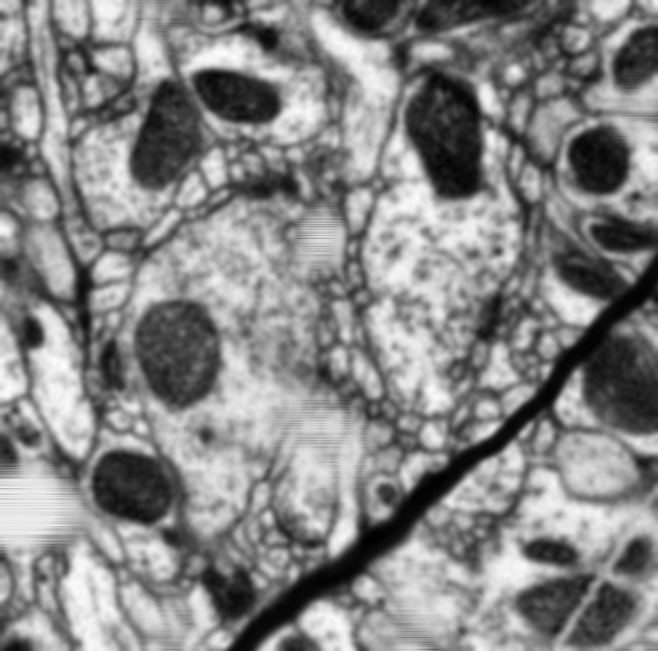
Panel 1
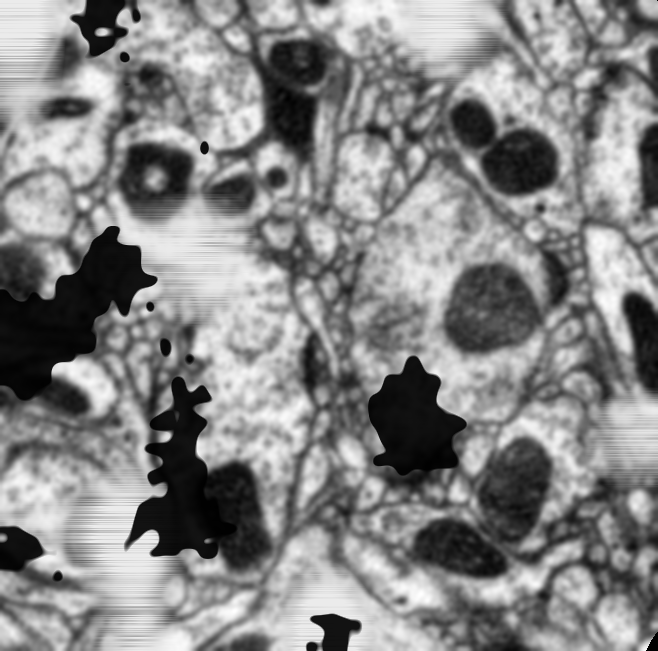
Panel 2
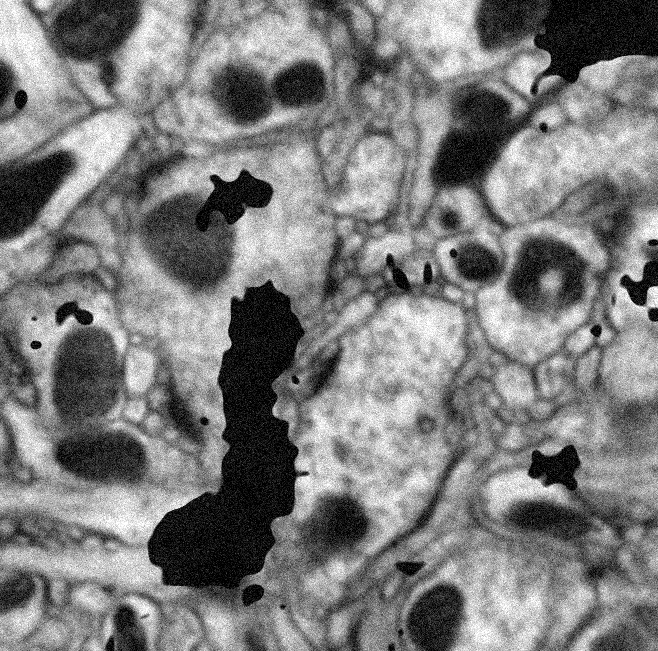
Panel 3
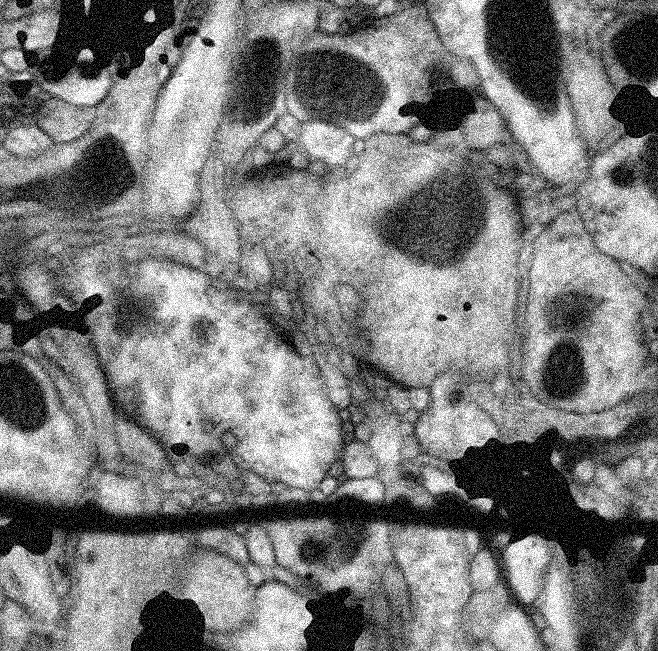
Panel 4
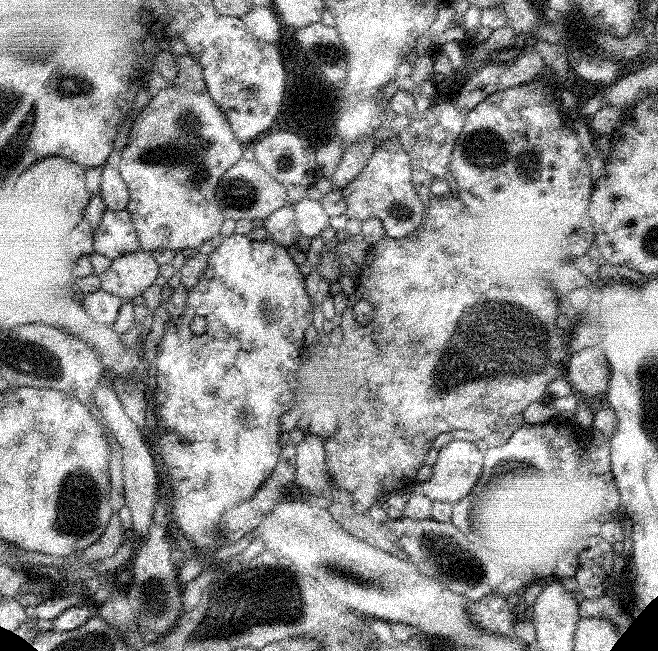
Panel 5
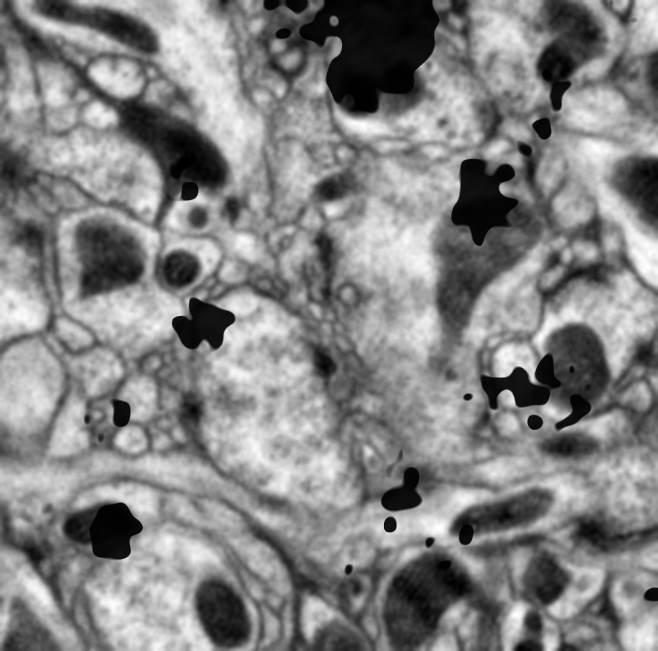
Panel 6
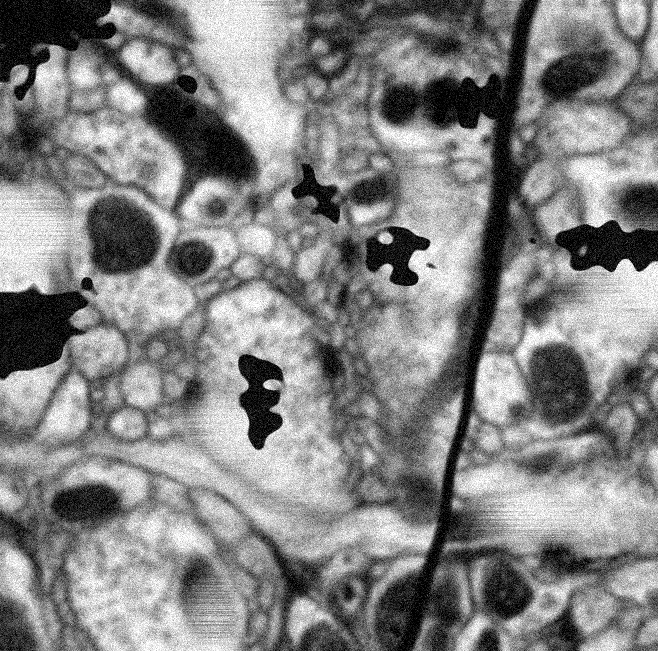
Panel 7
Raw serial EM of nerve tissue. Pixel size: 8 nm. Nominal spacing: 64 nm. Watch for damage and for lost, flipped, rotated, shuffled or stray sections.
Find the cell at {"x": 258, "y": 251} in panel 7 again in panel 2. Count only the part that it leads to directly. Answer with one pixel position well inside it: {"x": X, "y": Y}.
{"x": 323, "y": 241}

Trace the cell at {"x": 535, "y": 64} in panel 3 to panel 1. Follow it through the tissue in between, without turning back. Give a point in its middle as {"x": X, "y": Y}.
{"x": 330, "y": 628}

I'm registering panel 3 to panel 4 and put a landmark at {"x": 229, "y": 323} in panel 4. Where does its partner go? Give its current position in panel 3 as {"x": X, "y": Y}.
{"x": 332, "y": 425}

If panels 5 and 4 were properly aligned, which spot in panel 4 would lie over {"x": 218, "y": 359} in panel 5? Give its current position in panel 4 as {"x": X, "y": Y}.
{"x": 221, "y": 400}

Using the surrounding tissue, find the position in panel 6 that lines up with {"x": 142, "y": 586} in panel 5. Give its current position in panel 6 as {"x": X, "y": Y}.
{"x": 323, "y": 646}

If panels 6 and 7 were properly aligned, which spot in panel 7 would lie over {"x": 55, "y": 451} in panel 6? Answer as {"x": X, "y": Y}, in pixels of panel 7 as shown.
{"x": 50, "y": 427}

